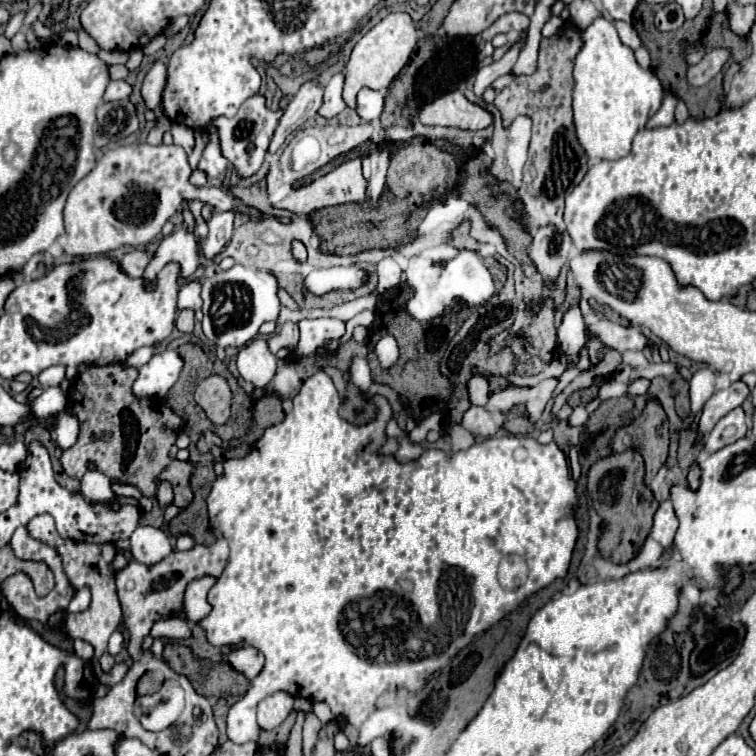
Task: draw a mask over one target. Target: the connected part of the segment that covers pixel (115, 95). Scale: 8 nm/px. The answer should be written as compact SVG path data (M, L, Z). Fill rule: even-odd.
M110 81L110 85L106 87L106 93L104 93L104 101L126 99L130 93L132 93L132 87L126 81Z

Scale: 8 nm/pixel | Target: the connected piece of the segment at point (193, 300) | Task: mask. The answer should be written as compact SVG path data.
M186 281L186 283L178 289L178 311L182 311L182 309L198 311L200 307L202 307L200 283L198 283L198 281Z

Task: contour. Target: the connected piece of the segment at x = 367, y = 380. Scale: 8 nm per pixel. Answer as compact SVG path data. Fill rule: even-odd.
M356 357L356 359L352 361L350 379L352 379L352 383L354 383L362 393L368 391L368 387L374 383L374 379L372 379L372 373L370 373L370 367L368 367L368 361L366 361L366 359L358 359L358 357Z

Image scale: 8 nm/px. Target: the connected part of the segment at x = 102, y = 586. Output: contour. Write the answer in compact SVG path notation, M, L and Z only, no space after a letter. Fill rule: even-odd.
M38 515L36 519L32 519L28 523L28 531L34 539L40 539L44 545L52 547L62 557L64 571L66 571L68 581L74 589L90 587L90 591L92 591L90 607L82 613L66 613L64 629L72 639L78 637L78 639L84 639L84 641L92 643L94 649L96 649L94 659L100 659L100 655L106 651L108 637L116 631L116 627L122 621L120 603L118 603L116 585L114 585L114 569L112 569L112 561L116 557L116 545L112 541L90 545L90 543L74 541L74 539L60 539L60 535L56 535L56 525L54 525L54 519L50 515Z

